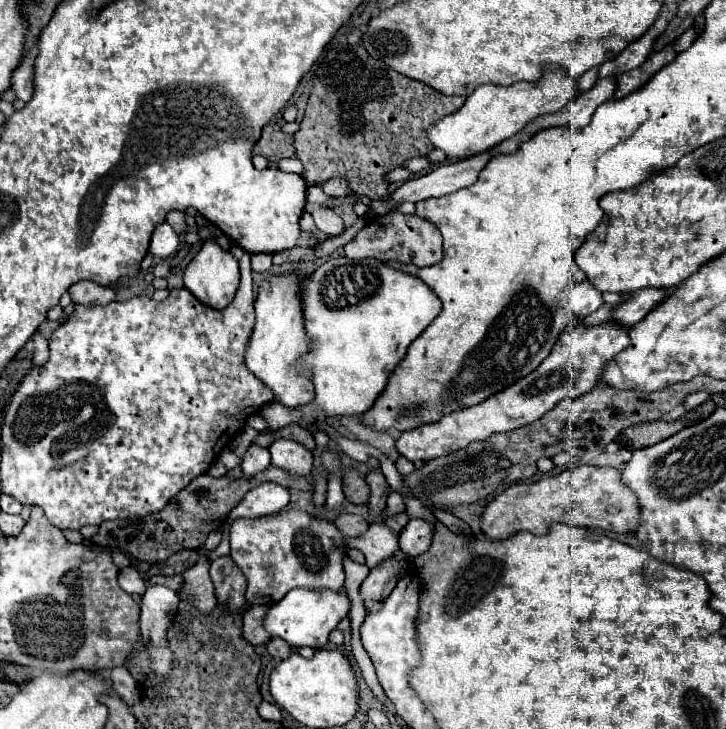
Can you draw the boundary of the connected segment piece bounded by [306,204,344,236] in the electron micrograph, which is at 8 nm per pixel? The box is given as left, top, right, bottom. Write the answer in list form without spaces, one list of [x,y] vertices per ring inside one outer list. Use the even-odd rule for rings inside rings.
[[[308,204],[308,206],[306,206],[306,212],[312,214],[316,226],[318,226],[324,234],[338,236],[338,234],[344,230],[342,218],[340,218],[334,210],[330,210],[330,208],[322,208],[322,206],[318,206],[318,204]]]

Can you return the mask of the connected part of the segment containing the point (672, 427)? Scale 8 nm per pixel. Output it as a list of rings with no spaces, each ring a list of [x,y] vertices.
[[[674,420],[674,422],[648,422],[648,424],[638,424],[632,426],[628,430],[622,432],[620,436],[620,444],[628,450],[638,450],[638,448],[646,448],[652,444],[662,442],[664,438],[670,438],[672,434],[676,434],[678,430],[682,430],[686,424],[682,420]]]

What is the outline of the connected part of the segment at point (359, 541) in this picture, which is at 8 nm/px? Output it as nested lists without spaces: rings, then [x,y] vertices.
[[[386,522],[370,524],[370,528],[362,536],[347,536],[347,541],[353,541],[353,548],[360,548],[369,569],[375,568],[398,552],[398,534],[392,532],[392,528],[388,528]]]

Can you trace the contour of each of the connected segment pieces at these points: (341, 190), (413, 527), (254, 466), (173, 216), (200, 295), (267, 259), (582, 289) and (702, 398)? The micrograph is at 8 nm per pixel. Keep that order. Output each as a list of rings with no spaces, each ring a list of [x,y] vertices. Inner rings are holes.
[[[330,180],[328,184],[322,184],[322,188],[330,196],[346,196],[350,192],[350,188],[342,180]]]
[[[410,520],[406,528],[400,532],[400,550],[410,558],[416,558],[428,552],[432,542],[434,526],[426,520]]]
[[[252,444],[244,456],[244,476],[254,478],[258,472],[266,470],[270,466],[270,452],[268,448],[260,448]]]
[[[170,212],[168,218],[166,218],[166,222],[168,222],[178,234],[182,234],[182,232],[188,230],[188,226],[186,226],[186,218],[184,218],[184,212]]]
[[[206,240],[202,250],[184,270],[184,288],[188,288],[192,296],[196,296],[202,304],[208,304],[214,310],[224,310],[232,302],[234,292],[238,288],[238,280],[240,280],[240,270],[236,258],[230,252],[222,250],[214,240]]]
[[[260,253],[251,255],[251,267],[255,272],[264,273],[271,268],[272,264],[272,254]]]
[[[586,280],[580,284],[574,284],[568,290],[568,302],[572,306],[572,312],[578,318],[592,314],[594,310],[598,310],[604,304],[600,292],[596,292],[596,288],[590,288],[590,284],[586,284]]]
[[[706,391],[692,392],[690,396],[686,396],[686,398],[684,398],[684,402],[682,402],[682,408],[684,408],[686,412],[690,412],[690,410],[698,408],[698,406],[706,402],[706,400],[708,400],[708,392]]]

